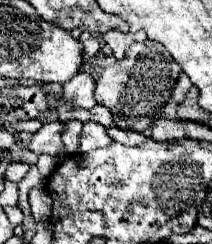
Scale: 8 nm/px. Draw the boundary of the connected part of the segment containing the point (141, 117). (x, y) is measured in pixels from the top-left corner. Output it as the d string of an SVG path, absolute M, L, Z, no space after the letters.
M144 42L138 46L138 52L134 50L134 56L130 54L130 58L126 56L124 60L118 60L98 76L96 102L112 110L118 128L144 132L158 120L162 108L170 102L170 94L180 72L182 68L170 58L170 54L166 54L164 48Z

